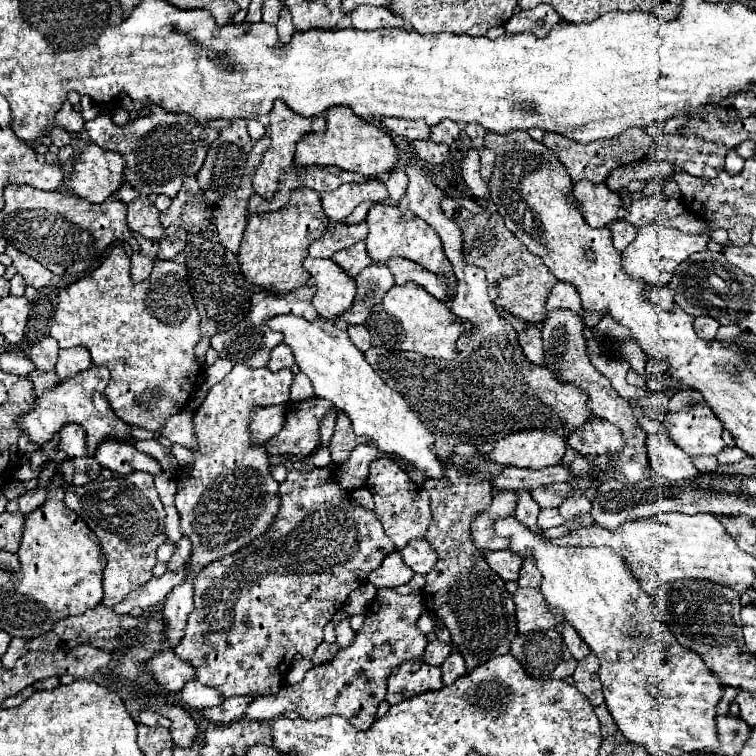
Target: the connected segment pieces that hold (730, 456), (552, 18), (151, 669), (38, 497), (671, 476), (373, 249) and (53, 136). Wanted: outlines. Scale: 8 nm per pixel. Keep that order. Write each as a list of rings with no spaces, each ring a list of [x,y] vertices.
[[[734,446],[734,448],[724,448],[716,458],[720,464],[738,464],[742,458],[746,458],[746,452]]]
[[[540,4],[530,10],[522,10],[514,14],[506,22],[506,32],[508,34],[520,34],[520,32],[532,32],[536,38],[546,38],[550,30],[560,24],[562,18],[550,4]]]
[[[164,650],[150,658],[144,664],[144,672],[170,692],[178,692],[186,680],[194,680],[194,668],[190,668],[190,664],[184,660],[178,660],[178,656],[170,650]]]
[[[36,488],[36,490],[28,490],[24,496],[18,498],[18,504],[20,504],[20,510],[24,514],[30,514],[34,510],[40,508],[40,504],[46,502],[46,494],[48,494],[48,488]]]
[[[650,434],[648,436],[648,454],[652,470],[662,474],[670,484],[678,482],[690,482],[700,472],[692,464],[690,456],[684,454],[670,436],[664,434]]]
[[[376,204],[374,208],[370,208],[366,224],[370,228],[368,238],[366,238],[366,250],[374,262],[386,262],[388,258],[406,258],[424,266],[430,272],[446,272],[446,276],[454,274],[450,272],[450,262],[444,256],[440,236],[430,224],[426,224],[414,212],[404,210],[400,206]]]
[[[54,126],[54,128],[50,130],[50,140],[52,140],[54,146],[62,148],[62,146],[68,146],[72,138],[70,138],[70,132],[66,132],[66,130],[60,128],[60,126]]]

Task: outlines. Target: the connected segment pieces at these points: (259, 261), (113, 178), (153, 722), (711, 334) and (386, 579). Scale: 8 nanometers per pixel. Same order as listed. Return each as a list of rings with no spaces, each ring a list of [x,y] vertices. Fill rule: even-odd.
[[[304,186],[296,188],[290,200],[280,210],[252,214],[248,218],[246,236],[238,252],[238,260],[246,280],[262,288],[272,288],[276,294],[284,294],[304,286],[310,274],[302,268],[302,260],[308,256],[308,246],[314,240],[322,238],[328,226],[330,226],[330,220],[322,212],[320,194]]]
[[[90,144],[74,160],[74,172],[66,184],[84,200],[104,202],[122,186],[124,168],[126,162],[120,152]]]
[[[140,710],[140,724],[144,726],[166,726],[170,728],[170,720],[166,720],[162,714],[154,710]]]
[[[702,316],[702,318],[694,320],[694,330],[704,340],[714,340],[716,332],[718,332],[718,326],[720,324],[714,318],[708,318],[708,316]]]
[[[390,552],[390,556],[386,556],[380,568],[368,576],[368,582],[372,582],[376,588],[382,588],[382,586],[396,588],[396,586],[408,584],[412,576],[414,572],[404,564],[400,552]]]

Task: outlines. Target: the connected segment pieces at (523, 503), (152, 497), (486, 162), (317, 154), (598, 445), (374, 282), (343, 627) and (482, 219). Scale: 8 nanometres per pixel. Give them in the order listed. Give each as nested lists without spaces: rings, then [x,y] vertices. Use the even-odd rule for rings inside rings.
[[[518,490],[518,508],[516,508],[516,520],[520,524],[524,524],[526,528],[530,528],[534,534],[542,532],[536,524],[536,518],[538,518],[538,504],[532,500],[530,492],[528,490]]]
[[[102,470],[98,480],[90,482],[82,488],[70,488],[70,492],[66,492],[64,502],[68,508],[78,512],[78,516],[82,516],[82,520],[86,520],[90,530],[96,532],[96,536],[102,544],[102,552],[108,560],[108,564],[104,568],[104,600],[102,600],[102,604],[114,606],[114,604],[122,602],[128,592],[138,590],[142,584],[146,584],[152,578],[152,568],[158,562],[156,550],[160,544],[166,542],[164,508],[156,494],[154,476],[150,476],[146,472],[130,472],[130,476],[116,476],[110,470]]]
[[[486,150],[486,158],[482,158],[480,160],[480,174],[482,174],[482,178],[488,182],[490,180],[490,176],[492,176],[492,168],[494,168],[494,154],[490,152],[490,150]]]
[[[330,108],[326,112],[328,128],[326,134],[310,134],[298,142],[294,164],[318,164],[318,166],[338,166],[342,170],[358,172],[366,178],[388,174],[396,168],[398,148],[392,142],[390,134],[380,130],[378,126],[366,122],[360,116],[354,116],[350,108]]]
[[[590,420],[582,428],[576,428],[568,438],[568,446],[572,446],[580,454],[616,454],[624,448],[624,436],[620,428],[606,420]]]
[[[370,264],[358,274],[356,280],[356,298],[350,312],[344,312],[340,318],[348,324],[364,324],[372,306],[376,306],[386,292],[394,286],[394,276],[386,264]]]
[[[340,622],[340,624],[336,624],[338,628],[336,628],[336,634],[338,634],[338,644],[342,646],[342,648],[346,648],[348,644],[352,644],[352,638],[354,638],[354,630],[350,628],[350,624],[348,622]]]
[[[444,198],[440,202],[440,208],[450,220],[460,226],[464,240],[462,252],[468,264],[476,264],[486,272],[488,294],[492,302],[500,308],[506,308],[508,312],[520,314],[524,320],[530,320],[534,324],[546,320],[546,298],[558,280],[552,276],[548,266],[538,256],[528,252],[526,246],[504,226],[502,216],[488,210],[472,214],[450,198]]]

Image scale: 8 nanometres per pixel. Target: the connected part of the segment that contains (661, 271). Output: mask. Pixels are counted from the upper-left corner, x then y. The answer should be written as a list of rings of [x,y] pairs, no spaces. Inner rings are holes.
[[[650,222],[644,228],[638,228],[638,236],[622,252],[622,266],[636,280],[646,280],[646,282],[650,282],[654,286],[662,286],[662,284],[668,284],[672,280],[674,270],[676,270],[676,266],[680,262],[684,262],[694,252],[706,250],[708,240],[710,240],[710,234],[706,231],[706,227],[700,236],[694,236],[694,234],[680,232],[675,228],[664,228],[664,226],[656,224],[656,222]]]

